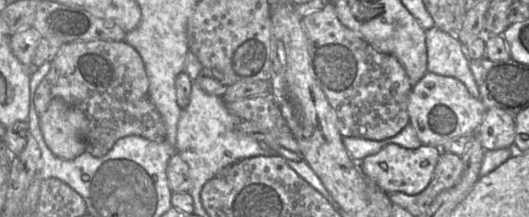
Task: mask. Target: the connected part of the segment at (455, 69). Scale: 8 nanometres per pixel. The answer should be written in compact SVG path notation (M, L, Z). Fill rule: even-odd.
M433 27L425 30L425 43L427 71L458 79L474 98L480 99L481 95L470 69L470 60L456 35Z

